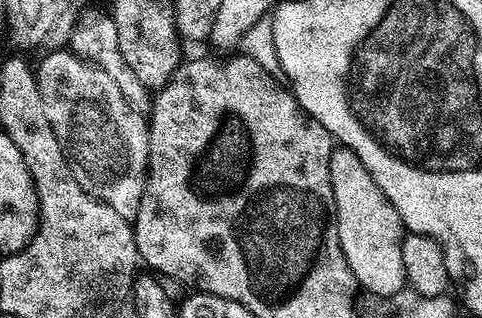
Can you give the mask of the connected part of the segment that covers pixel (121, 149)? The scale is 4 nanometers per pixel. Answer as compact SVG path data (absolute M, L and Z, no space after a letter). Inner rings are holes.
M71 50L52 51L37 66L34 71L36 84L38 85L38 93L42 93L42 110L46 112L47 119L50 120L50 129L54 129L54 137L62 145L62 153L66 157L66 161L70 165L70 169L74 173L74 181L78 181L78 185L82 185L82 189L86 189L86 193L90 193L90 197L94 197L100 203L110 205L110 209L114 209L114 213L118 213L123 219L135 220L138 213L138 205L142 201L142 193L144 192L144 183L148 180L148 119L140 115L126 101L126 97L122 97L118 85L114 85L114 80L107 75L100 67L95 67L93 63L88 63L84 59L80 59L77 55L73 55Z

